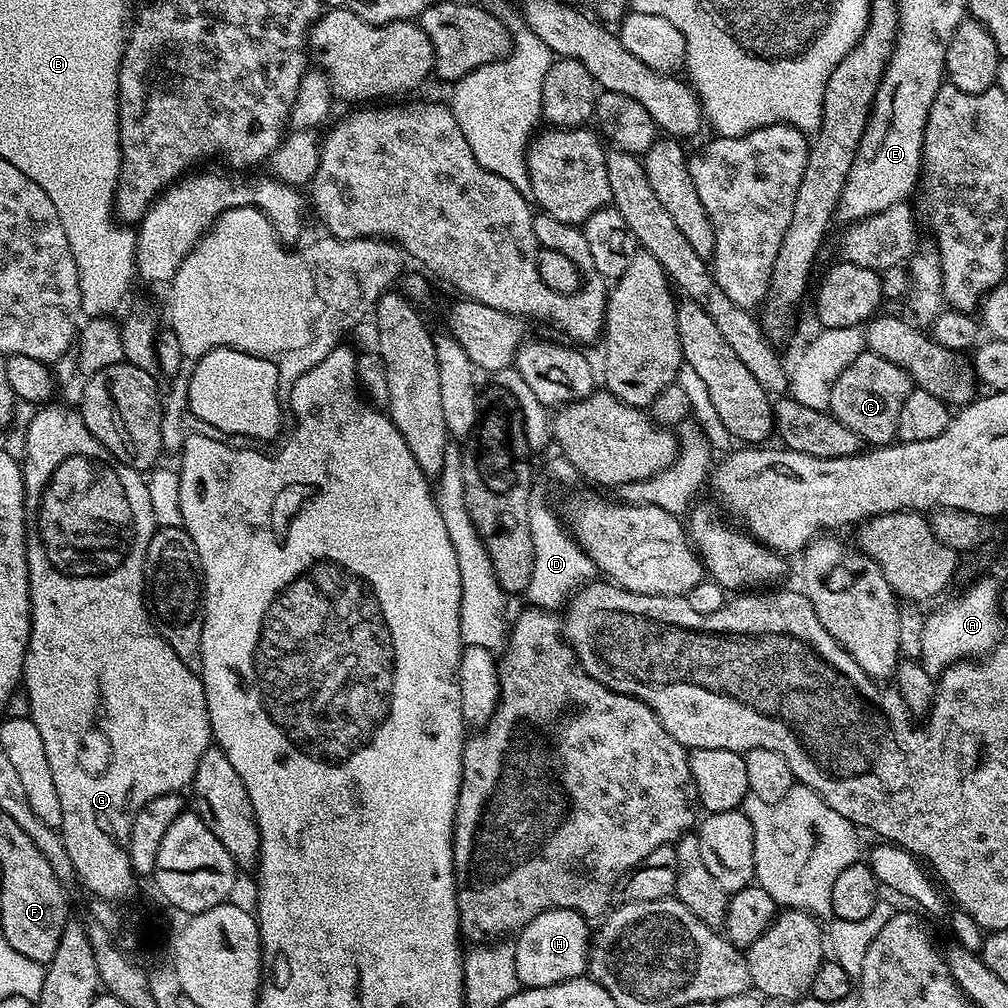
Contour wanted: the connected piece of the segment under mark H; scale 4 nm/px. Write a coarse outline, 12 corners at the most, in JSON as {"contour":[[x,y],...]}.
{"contour":[[580,912],[536,915],[515,939],[523,987],[587,971],[591,927]]}

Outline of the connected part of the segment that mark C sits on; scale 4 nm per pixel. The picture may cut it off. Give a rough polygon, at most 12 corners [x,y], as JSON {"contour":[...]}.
{"contour":[[865,350],[828,411],[865,445],[897,439],[906,370]]}

